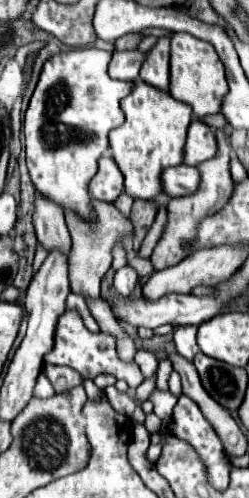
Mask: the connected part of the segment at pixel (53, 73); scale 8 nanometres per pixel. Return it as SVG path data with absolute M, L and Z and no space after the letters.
M70 49L52 55L40 73L38 85L30 99L26 121L24 121L24 137L26 137L26 163L32 177L34 187L60 203L64 209L74 209L86 219L94 217L92 213L92 197L88 195L88 181L94 177L98 159L108 151L108 131L124 123L124 113L120 109L120 99L126 97L132 89L128 81L110 79L106 69L110 61L108 51L100 49Z

